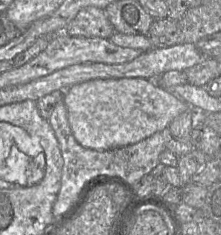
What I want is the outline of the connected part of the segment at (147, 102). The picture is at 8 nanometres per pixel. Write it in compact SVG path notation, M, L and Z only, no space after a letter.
M145 78L93 79L76 84L63 92L68 121L75 139L86 148L104 151L137 143L169 124L192 107L155 80Z

